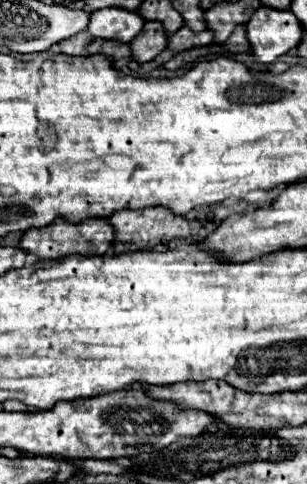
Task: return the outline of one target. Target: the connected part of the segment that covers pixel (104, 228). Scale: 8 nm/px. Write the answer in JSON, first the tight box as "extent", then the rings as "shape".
{"extent":[19,219,113,259],"shape":[[[57,219],[49,227],[31,229],[23,233],[19,247],[37,259],[59,259],[65,255],[83,255],[83,257],[101,257],[113,245],[113,231],[107,221],[101,219],[87,219],[83,223],[67,223],[65,219]]]}

